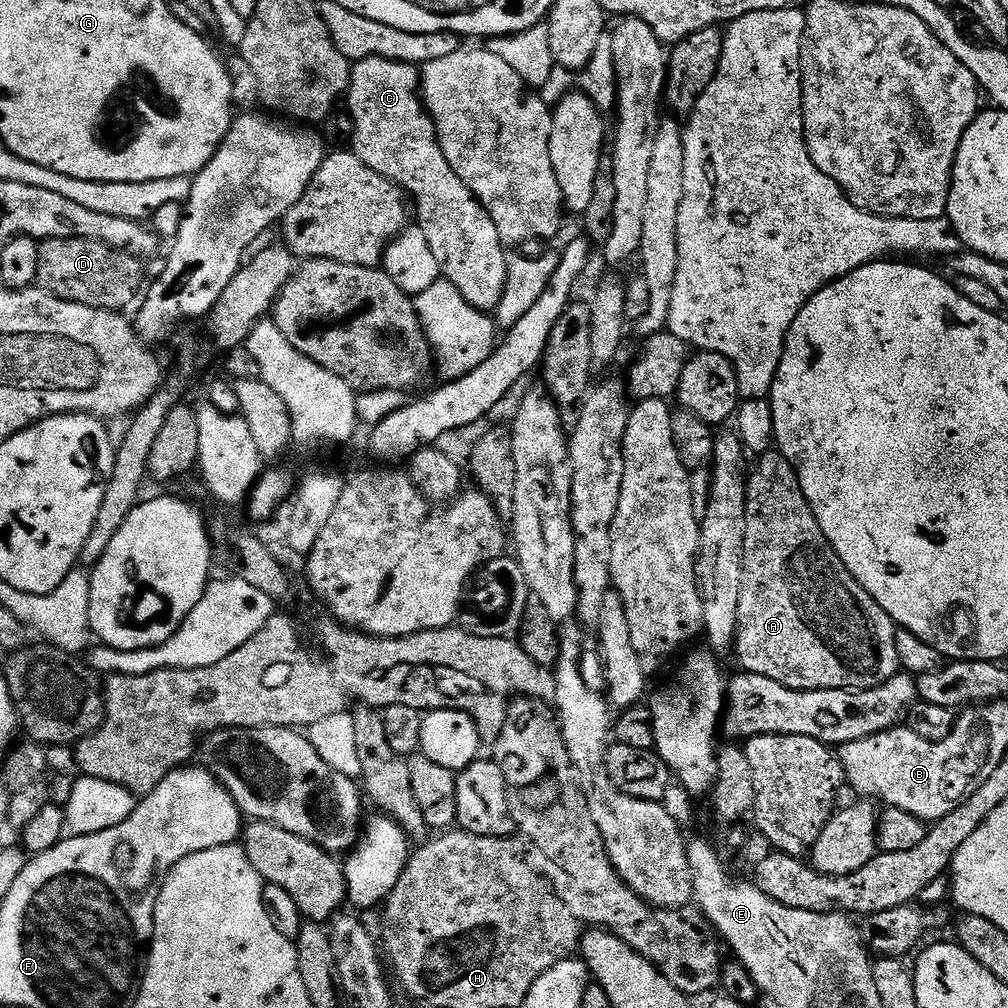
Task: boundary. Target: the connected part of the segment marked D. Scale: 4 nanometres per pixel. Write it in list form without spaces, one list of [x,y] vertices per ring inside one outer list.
[[[86,238],[41,240],[38,243],[36,284],[59,300],[123,313],[140,288],[140,264],[137,257],[112,249],[101,241]]]

